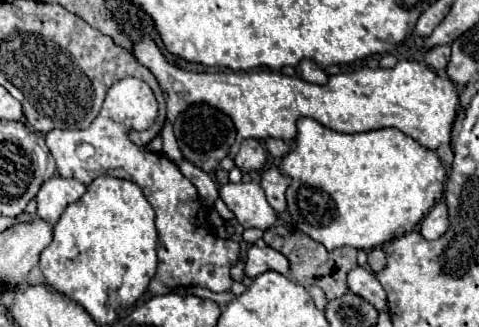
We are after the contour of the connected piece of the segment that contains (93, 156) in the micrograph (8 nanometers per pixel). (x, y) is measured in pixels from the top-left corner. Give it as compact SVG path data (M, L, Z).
M121 79L115 83L107 99L87 129L51 129L47 133L47 147L57 163L61 177L77 177L81 183L89 185L99 175L111 175L119 179L135 181L147 201L151 203L157 215L159 229L159 265L157 273L151 279L151 295L163 295L175 287L207 287L215 293L229 291L233 279L229 269L239 261L239 243L231 239L221 239L213 233L207 233L205 209L199 203L197 189L181 171L163 155L145 151L129 141L127 131L145 131L155 123L157 101L151 87L141 79Z

